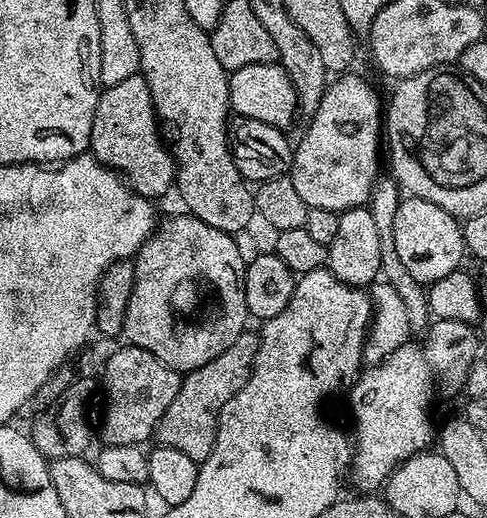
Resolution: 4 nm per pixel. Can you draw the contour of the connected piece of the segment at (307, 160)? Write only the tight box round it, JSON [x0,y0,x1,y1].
[291,74,383,213]

